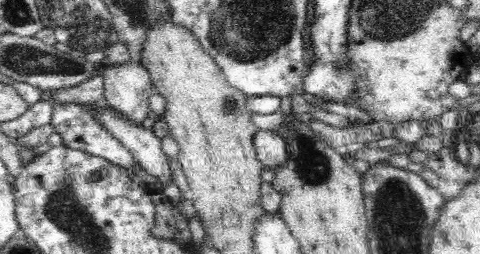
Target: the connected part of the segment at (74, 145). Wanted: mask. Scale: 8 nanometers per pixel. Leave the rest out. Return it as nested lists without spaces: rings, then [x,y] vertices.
[[[55,102],[52,108],[52,119],[50,125],[54,131],[60,134],[63,144],[67,148],[82,150],[83,152],[104,158],[113,164],[117,164],[125,168],[125,173],[135,177],[133,165],[136,161],[132,154],[123,146],[123,143],[111,136],[106,128],[94,119],[94,110],[88,108],[85,104],[77,104],[75,102]]]

